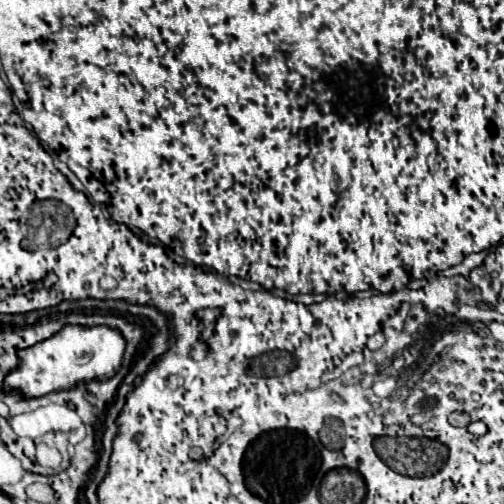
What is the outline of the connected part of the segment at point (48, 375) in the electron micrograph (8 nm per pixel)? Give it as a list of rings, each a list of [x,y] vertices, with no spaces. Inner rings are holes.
[[[68,324],[60,332],[52,334],[50,338],[36,342],[30,348],[18,350],[16,356],[20,360],[18,368],[10,370],[4,376],[4,392],[14,392],[18,390],[22,398],[38,398],[50,392],[60,392],[60,390],[72,390],[82,382],[92,382],[92,380],[108,380],[112,378],[124,358],[126,350],[126,340],[120,330],[110,328],[110,326],[78,326],[78,324]],[[84,354],[90,354],[90,360],[86,364],[80,364],[78,358]]]

